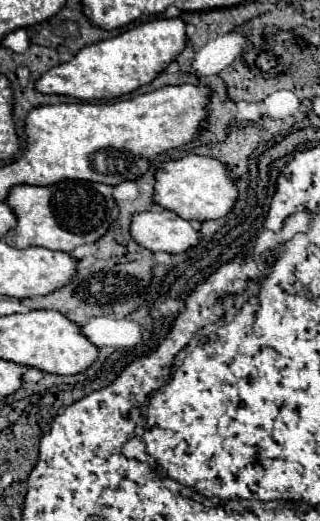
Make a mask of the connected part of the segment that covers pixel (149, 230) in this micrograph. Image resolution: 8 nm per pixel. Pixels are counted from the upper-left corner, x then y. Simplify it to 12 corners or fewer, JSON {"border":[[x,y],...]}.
{"border":[[170,210],[132,218],[132,238],[152,252],[198,246],[200,230]]}

